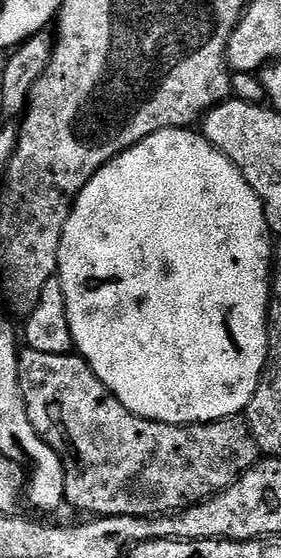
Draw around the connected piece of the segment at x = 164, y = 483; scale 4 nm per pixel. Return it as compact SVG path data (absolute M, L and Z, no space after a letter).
M28 346L22 347L17 353L19 362L19 382L21 383L21 393L27 406L27 418L31 418L31 426L59 454L59 458L65 467L65 504L68 507L78 508L81 512L89 512L90 517L100 518L102 516L167 516L174 512L182 512L185 508L190 508L196 504L201 504L204 500L214 496L215 493L229 488L247 470L254 468L262 455L262 450L255 442L251 434L248 423L241 418L230 418L228 420L216 420L210 424L168 424L158 420L148 420L123 406L107 386L103 386L101 379L91 370L91 366L82 358L80 354L43 354L43 350L35 350Z

